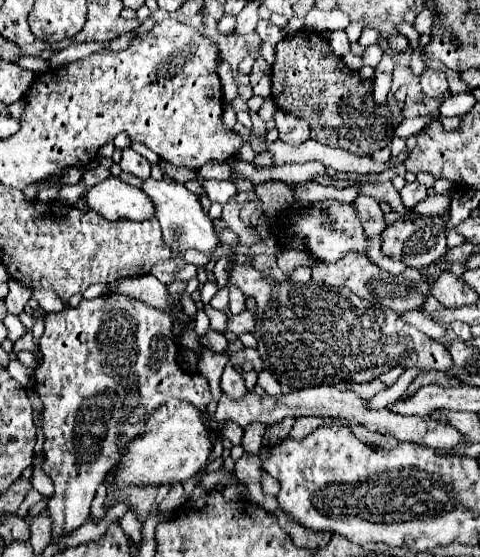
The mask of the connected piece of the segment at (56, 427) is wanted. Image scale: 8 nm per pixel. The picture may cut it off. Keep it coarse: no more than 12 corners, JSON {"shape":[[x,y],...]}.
{"shape":[[119,293],[45,315],[35,367],[51,541],[175,397],[167,313]]}

